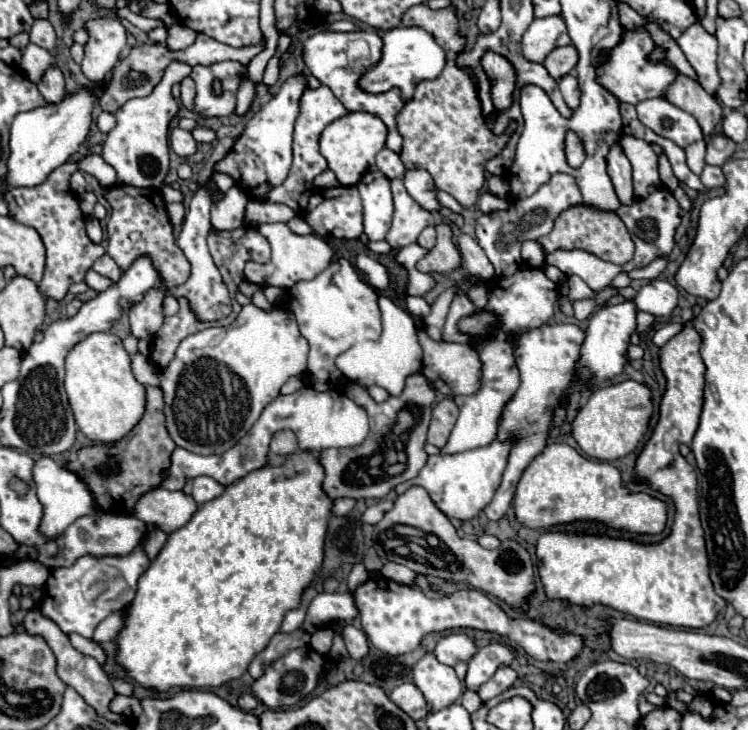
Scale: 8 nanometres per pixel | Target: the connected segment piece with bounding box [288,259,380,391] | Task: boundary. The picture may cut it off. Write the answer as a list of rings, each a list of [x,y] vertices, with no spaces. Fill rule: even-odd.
[[[336,259],[314,279],[296,283],[288,291],[288,307],[296,317],[302,337],[310,343],[308,373],[314,377],[312,387],[318,391],[346,385],[346,377],[334,365],[338,355],[356,343],[380,339],[378,293],[360,279],[358,269],[346,259]]]

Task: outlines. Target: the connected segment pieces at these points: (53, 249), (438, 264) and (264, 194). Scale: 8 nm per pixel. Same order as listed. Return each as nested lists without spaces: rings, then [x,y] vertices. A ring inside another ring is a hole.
[[[86,155],[78,163],[60,165],[58,169],[52,171],[52,175],[40,187],[26,189],[26,195],[4,195],[4,199],[10,205],[12,217],[24,225],[34,227],[46,245],[46,271],[42,281],[38,283],[38,289],[40,293],[44,293],[48,299],[54,299],[54,301],[62,301],[72,283],[84,281],[84,275],[92,267],[92,263],[104,255],[104,247],[94,245],[84,231],[84,215],[78,207],[76,195],[70,191],[70,185],[68,185],[70,175],[74,171],[84,171],[94,175],[102,187],[108,187],[117,182],[114,167],[108,165],[102,159],[102,155]]]
[[[438,225],[438,241],[436,247],[418,263],[418,269],[424,273],[442,273],[448,275],[460,265],[458,247],[452,243],[450,225]]]
[[[318,87],[318,89],[308,89],[304,95],[302,95],[302,101],[300,101],[300,115],[296,119],[296,127],[294,127],[294,161],[292,161],[292,167],[290,167],[290,173],[288,173],[288,179],[280,185],[280,187],[272,187],[268,183],[262,183],[262,185],[256,185],[250,189],[250,195],[254,199],[262,199],[262,201],[268,201],[268,203],[282,203],[282,205],[288,205],[292,211],[296,213],[302,213],[308,205],[308,199],[312,197],[312,189],[314,189],[314,179],[328,171],[328,161],[322,157],[320,153],[320,135],[322,131],[326,129],[326,125],[330,125],[332,121],[340,119],[342,115],[346,115],[348,111],[344,109],[344,105],[336,99],[336,95],[328,89],[328,87]]]

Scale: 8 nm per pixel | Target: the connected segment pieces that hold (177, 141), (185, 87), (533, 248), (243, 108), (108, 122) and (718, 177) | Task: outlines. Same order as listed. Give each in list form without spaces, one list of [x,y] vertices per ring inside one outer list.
[[[180,127],[170,131],[170,147],[180,157],[190,157],[196,153],[196,141],[190,131],[184,131]]]
[[[186,77],[186,79],[182,79],[180,85],[182,85],[182,105],[184,105],[188,111],[192,111],[192,109],[194,109],[194,95],[196,95],[194,83],[192,83],[190,77]]]
[[[526,241],[522,245],[522,259],[530,265],[530,267],[542,267],[544,265],[544,251],[536,241]]]
[[[244,79],[242,85],[240,85],[240,91],[238,91],[238,103],[236,103],[236,115],[244,115],[248,109],[250,109],[250,103],[252,103],[252,97],[254,97],[254,83]]]
[[[100,113],[100,117],[98,117],[98,129],[106,135],[106,133],[110,133],[114,127],[116,127],[116,119],[114,119],[114,115],[112,113]]]
[[[706,165],[704,171],[702,171],[702,175],[700,175],[700,179],[702,179],[702,183],[708,189],[718,189],[718,187],[726,185],[726,177],[724,177],[722,169],[716,167],[716,165]]]

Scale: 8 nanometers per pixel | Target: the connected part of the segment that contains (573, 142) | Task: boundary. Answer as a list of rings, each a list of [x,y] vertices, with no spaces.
[[[572,131],[565,138],[565,154],[571,167],[580,167],[586,159],[585,149],[579,137]]]

